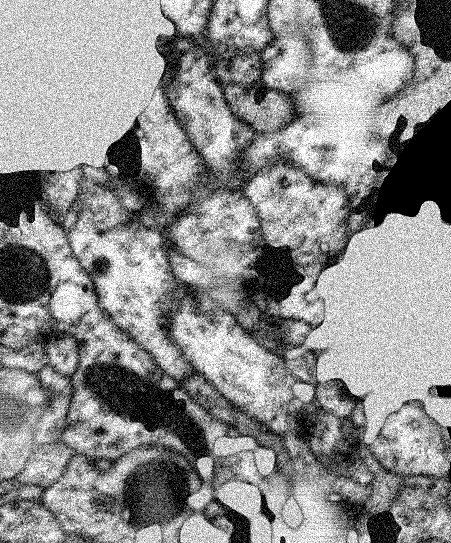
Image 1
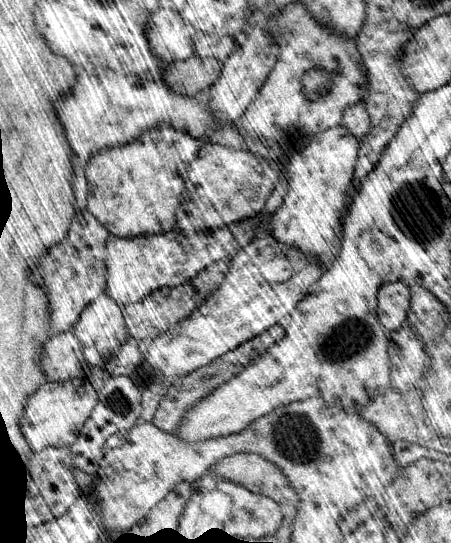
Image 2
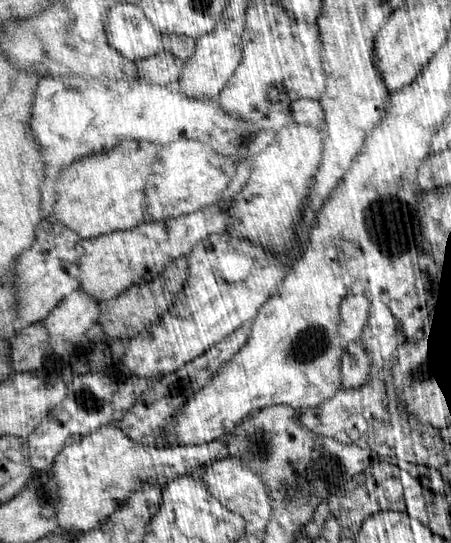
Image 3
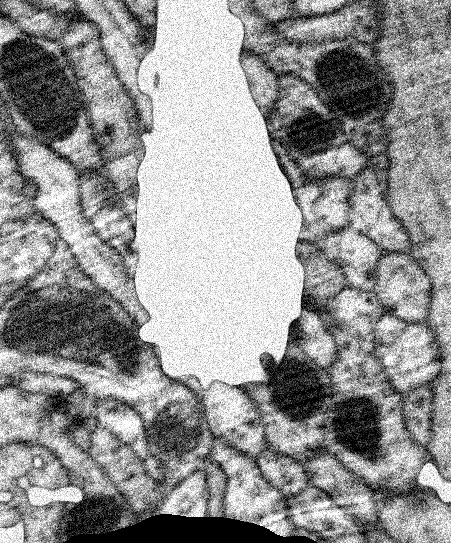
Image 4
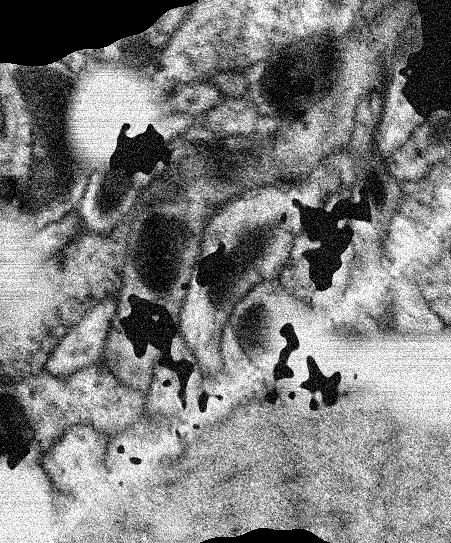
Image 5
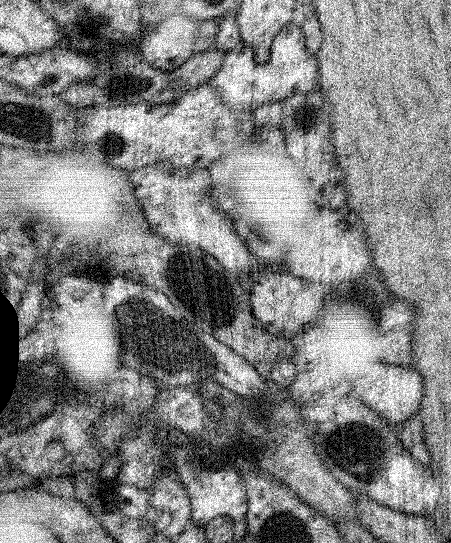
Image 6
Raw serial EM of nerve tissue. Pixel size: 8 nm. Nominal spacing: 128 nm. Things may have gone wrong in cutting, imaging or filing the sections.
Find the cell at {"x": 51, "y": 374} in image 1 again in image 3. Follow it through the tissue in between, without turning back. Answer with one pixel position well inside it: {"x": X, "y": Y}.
{"x": 354, "y": 365}

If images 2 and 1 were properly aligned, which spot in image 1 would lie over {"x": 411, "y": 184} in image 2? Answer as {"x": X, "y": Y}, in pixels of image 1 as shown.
{"x": 16, "y": 247}

